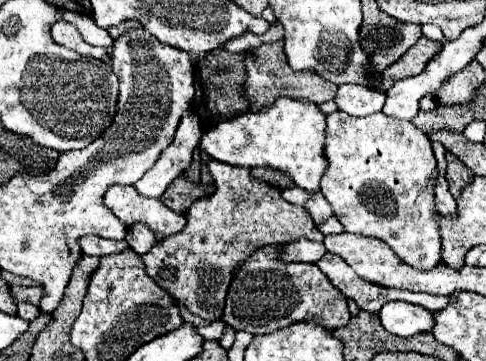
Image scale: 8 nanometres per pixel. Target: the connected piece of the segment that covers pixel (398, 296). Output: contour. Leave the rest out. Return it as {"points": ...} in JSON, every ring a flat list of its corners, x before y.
{"points":[[326,252,318,262,316,266,326,274,326,278,346,296,346,298,352,298,360,310,366,310,366,312,378,312,378,308,382,308,382,304,390,302,390,300,404,300,404,302,410,302,410,304,418,304,418,306,424,306,426,310,430,312,436,312,440,308,446,308,448,304,448,296,434,296,434,294,418,294,418,292,410,292,410,290,398,290,398,288,384,288,384,286,378,286,374,282,368,282,368,280,362,280,360,276,356,276,356,272,336,254,330,254]]}

